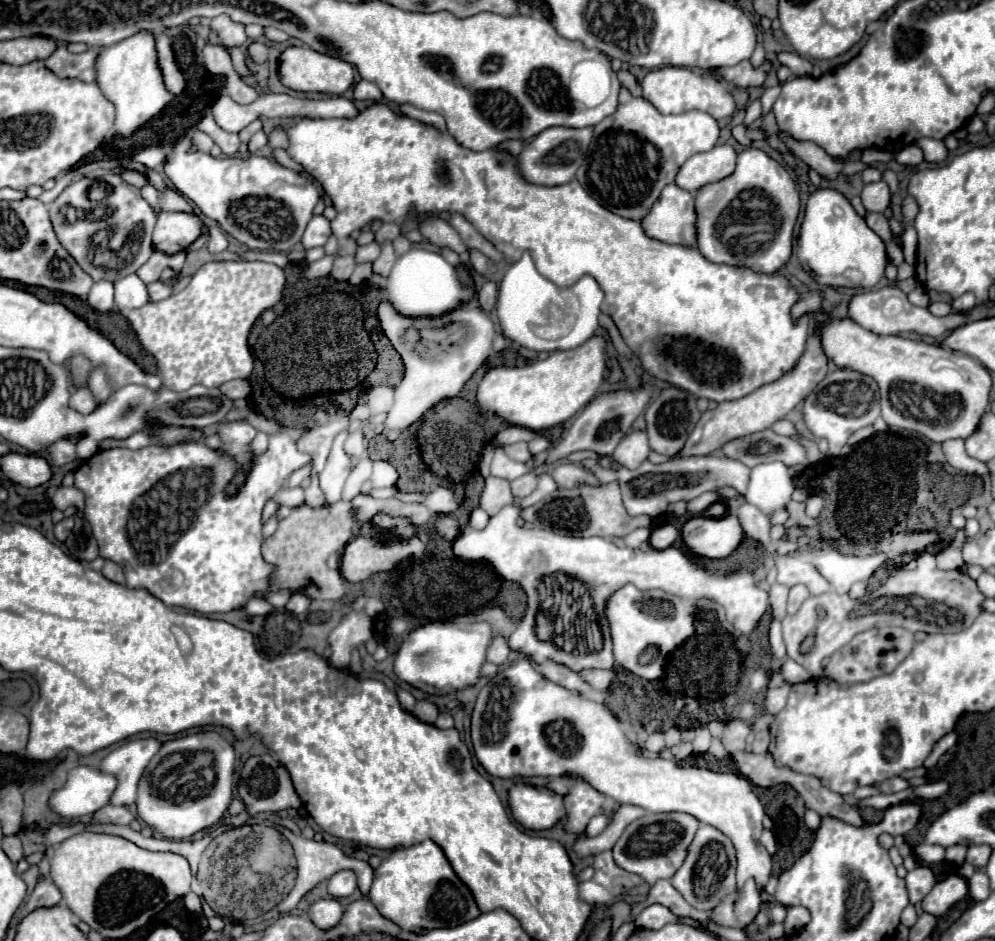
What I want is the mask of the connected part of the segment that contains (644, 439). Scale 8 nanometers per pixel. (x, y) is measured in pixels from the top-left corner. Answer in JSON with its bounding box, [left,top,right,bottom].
[614,431,650,469]

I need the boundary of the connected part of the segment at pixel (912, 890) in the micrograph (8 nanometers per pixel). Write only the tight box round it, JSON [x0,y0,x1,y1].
[904,865,936,905]

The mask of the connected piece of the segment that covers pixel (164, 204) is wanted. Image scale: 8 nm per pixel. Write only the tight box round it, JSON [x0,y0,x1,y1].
[160,189,192,211]

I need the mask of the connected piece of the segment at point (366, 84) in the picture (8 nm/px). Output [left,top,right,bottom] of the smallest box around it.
[354,79,382,101]

